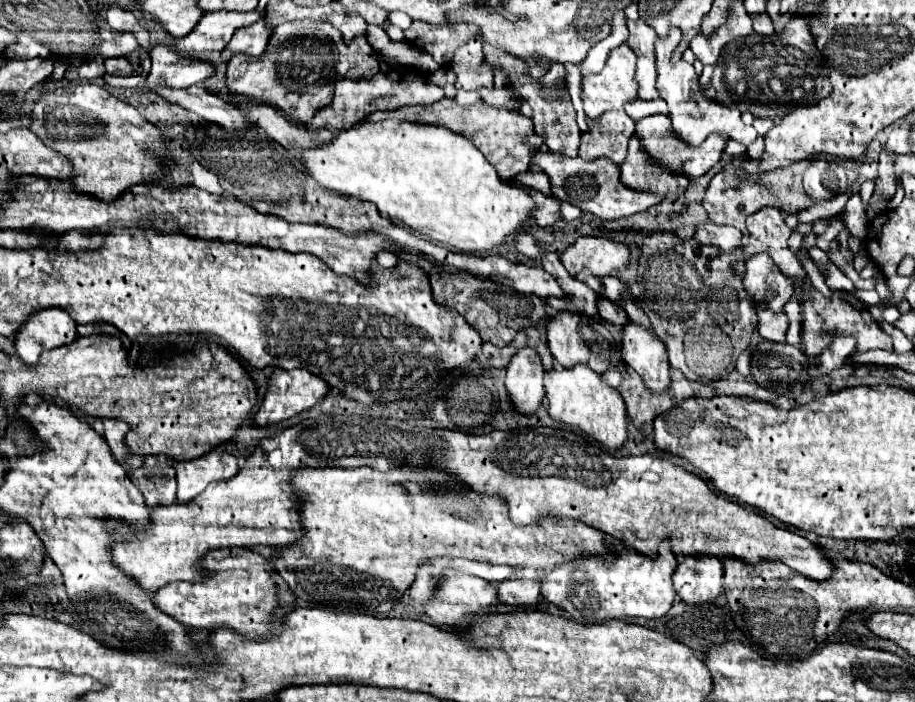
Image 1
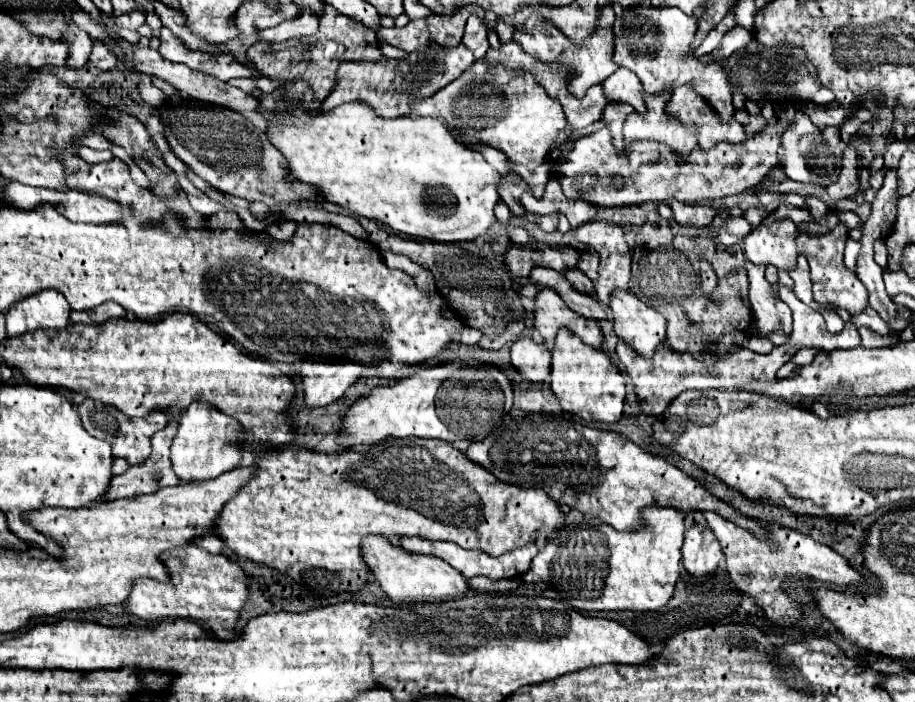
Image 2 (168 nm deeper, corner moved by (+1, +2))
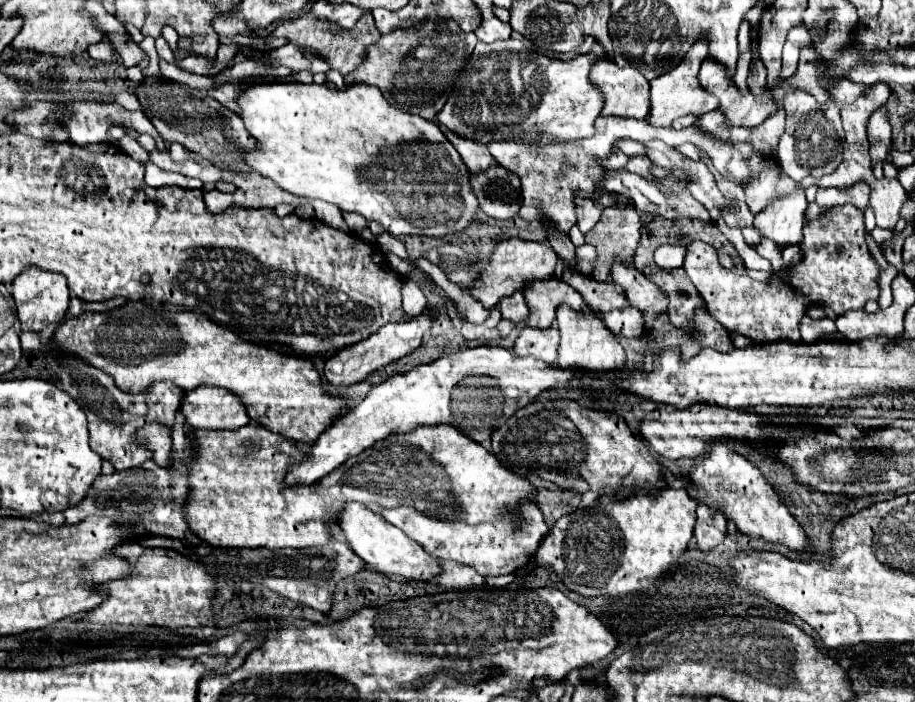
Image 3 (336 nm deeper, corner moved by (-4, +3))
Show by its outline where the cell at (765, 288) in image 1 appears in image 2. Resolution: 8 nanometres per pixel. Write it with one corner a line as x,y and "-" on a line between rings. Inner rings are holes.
778,219
778,221
770,223
770,225
758,225
744,239
744,253
752,263
774,265
778,269
790,271
790,269
796,267
796,257
798,257
798,249
796,249
796,243
794,243
796,235
798,235
798,227
794,225
792,219

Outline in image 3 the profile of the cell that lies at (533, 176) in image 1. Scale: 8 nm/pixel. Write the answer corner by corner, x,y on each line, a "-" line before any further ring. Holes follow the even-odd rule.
601,192
599,200
591,200
591,198
587,198
583,202
577,200
575,206
577,206
577,226
579,226
579,230
587,232
599,220
601,212
609,204
613,204
613,200
611,200
611,196
605,196
603,192

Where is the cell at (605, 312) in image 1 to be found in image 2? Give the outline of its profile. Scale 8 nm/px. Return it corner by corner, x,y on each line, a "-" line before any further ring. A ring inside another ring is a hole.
574,267
572,271
564,271
564,275
566,275
566,279
578,289
578,291
582,291
582,293
588,293
588,295
592,295
592,289
594,289
594,283
578,269
578,267

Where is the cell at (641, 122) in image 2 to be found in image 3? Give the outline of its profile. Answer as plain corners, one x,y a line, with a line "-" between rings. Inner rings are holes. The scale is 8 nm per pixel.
699,38
695,42
695,46
689,48
689,52
683,56
683,60
677,64
677,68
673,68
667,74
661,74
659,78
651,80
651,88
649,88
649,100
651,100
651,108
647,114
647,122
651,126
661,126
661,128
669,128
677,118
695,114
707,114
719,108
717,98
713,98
713,94
705,94
705,90
701,90
701,86
697,86
697,70
701,66
701,62
705,60
705,50
707,50
707,38

